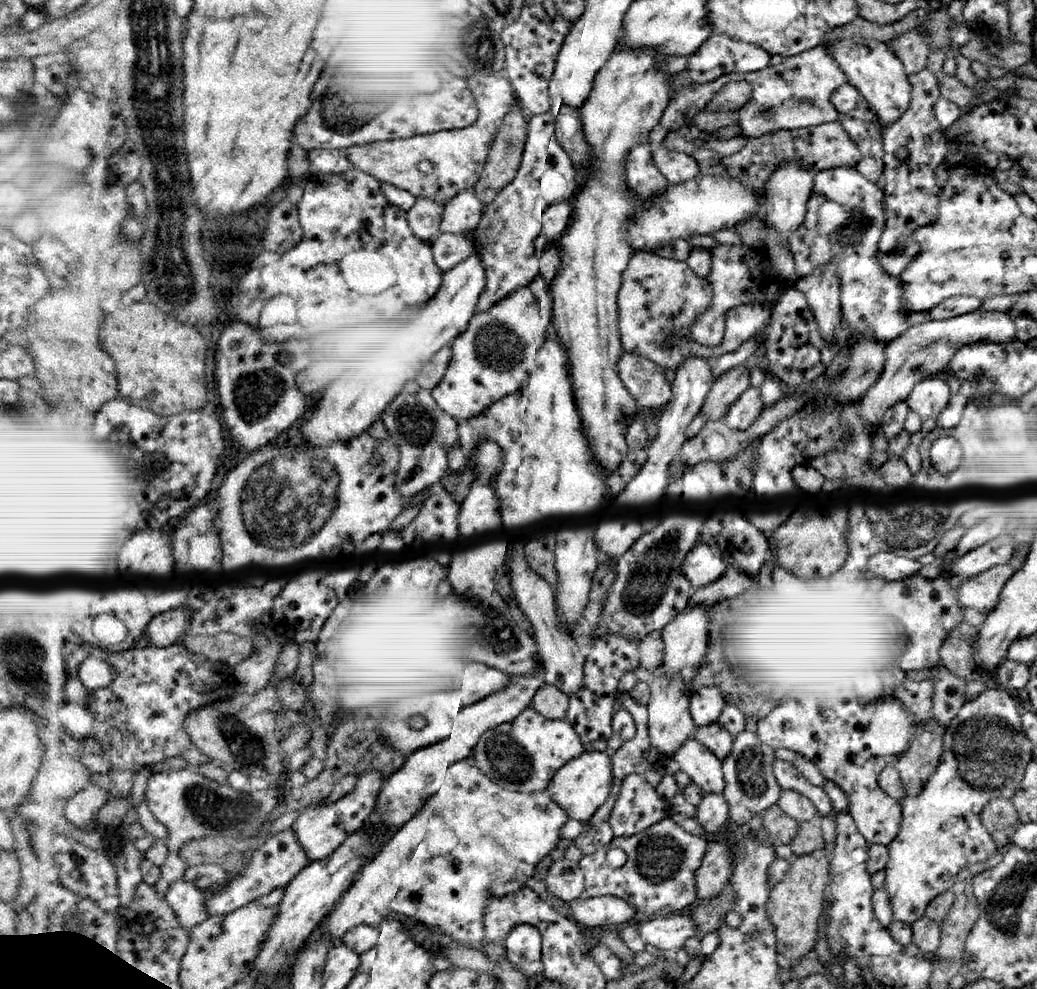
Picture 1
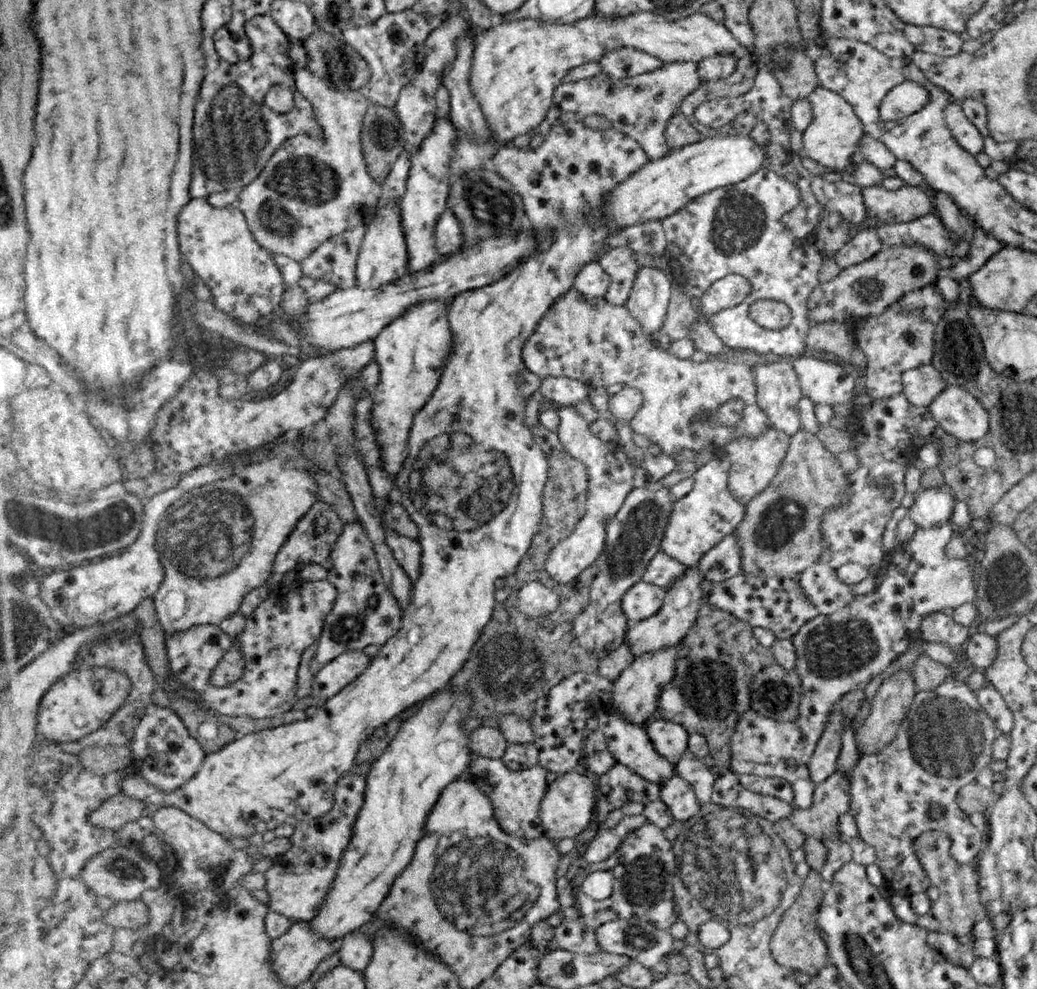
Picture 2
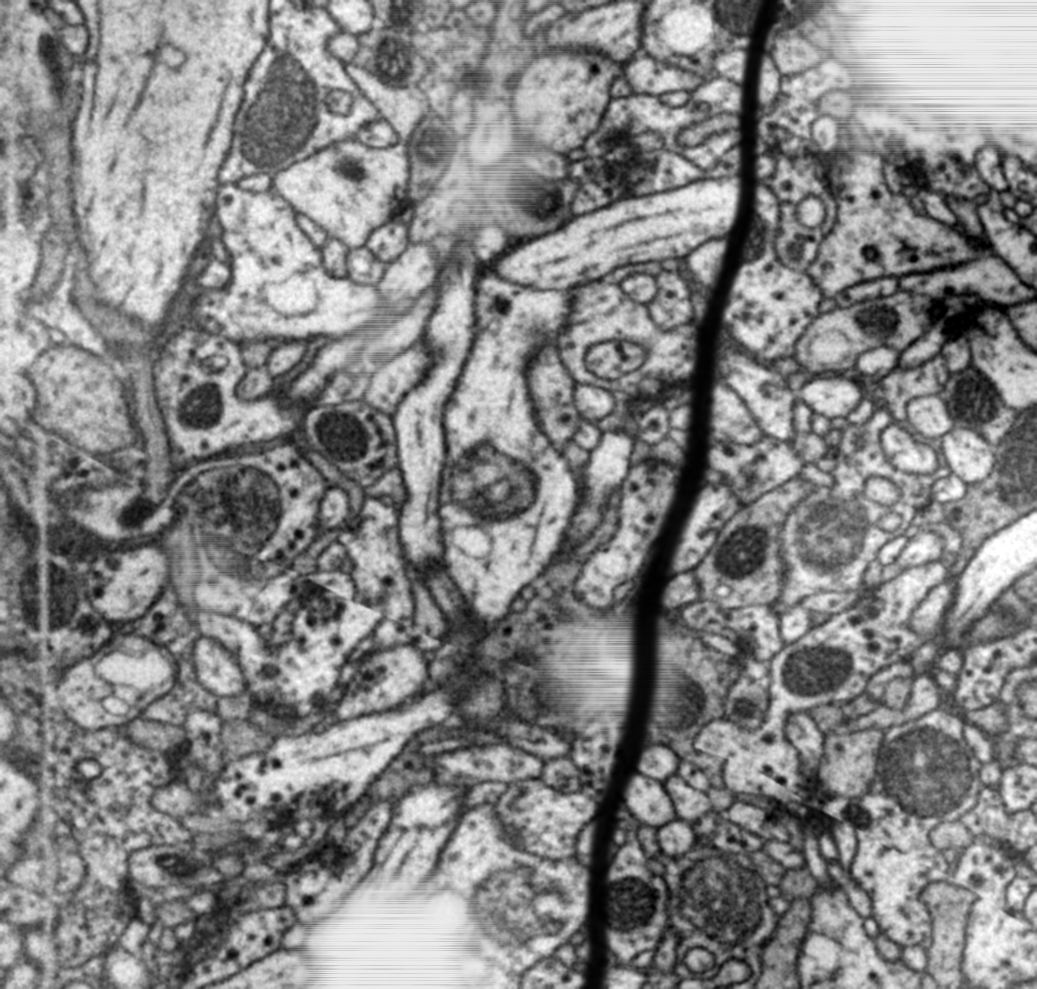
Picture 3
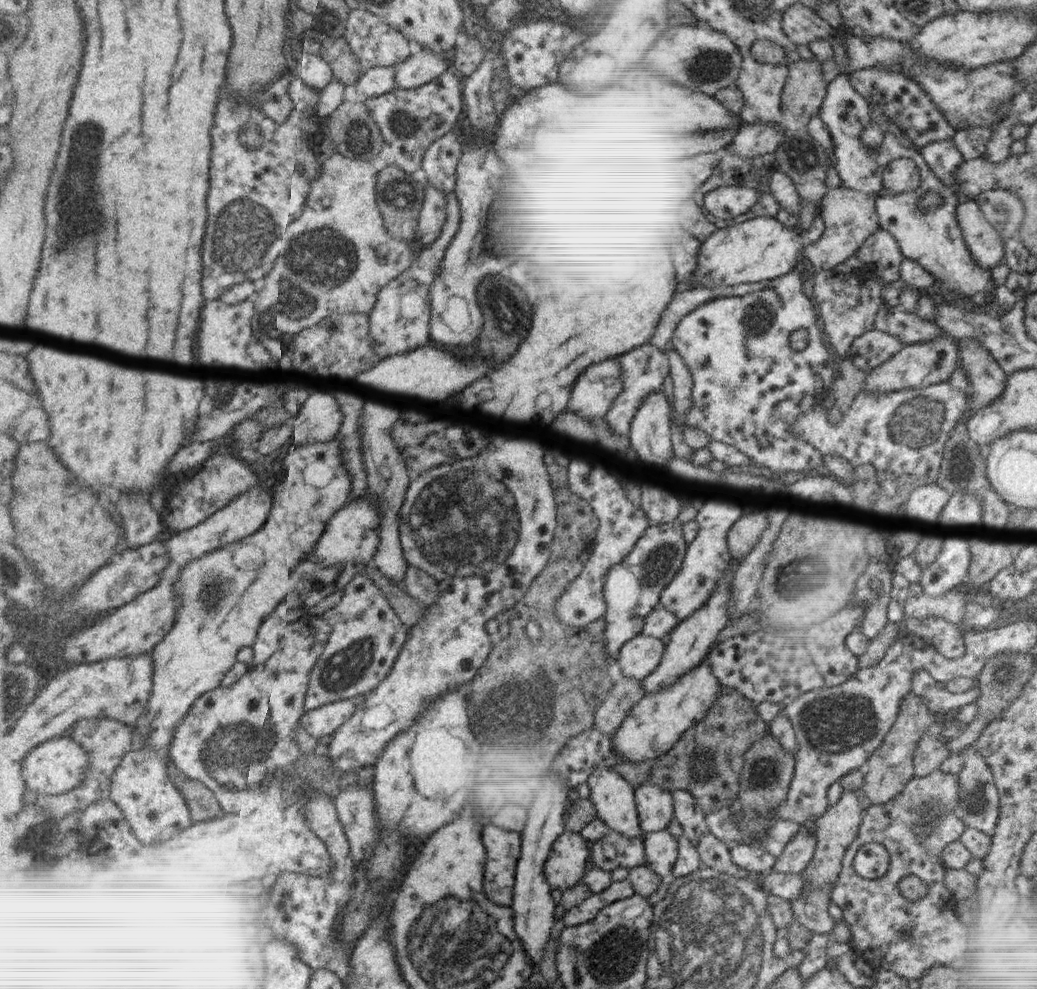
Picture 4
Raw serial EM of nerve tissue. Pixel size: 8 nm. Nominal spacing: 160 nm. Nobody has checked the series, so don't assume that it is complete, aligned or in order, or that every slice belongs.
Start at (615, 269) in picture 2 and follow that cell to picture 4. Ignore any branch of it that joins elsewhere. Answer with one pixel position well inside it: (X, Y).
(643, 371)

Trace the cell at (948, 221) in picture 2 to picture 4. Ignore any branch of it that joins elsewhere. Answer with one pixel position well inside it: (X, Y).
(988, 382)

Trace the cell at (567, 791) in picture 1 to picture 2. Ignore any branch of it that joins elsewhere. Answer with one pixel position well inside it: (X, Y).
(571, 803)

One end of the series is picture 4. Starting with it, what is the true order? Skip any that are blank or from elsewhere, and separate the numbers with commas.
4, 2, 3, 1

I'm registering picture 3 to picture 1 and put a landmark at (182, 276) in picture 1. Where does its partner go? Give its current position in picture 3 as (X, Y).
(102, 312)

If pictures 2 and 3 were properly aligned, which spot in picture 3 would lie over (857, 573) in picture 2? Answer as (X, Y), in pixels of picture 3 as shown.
(842, 600)

